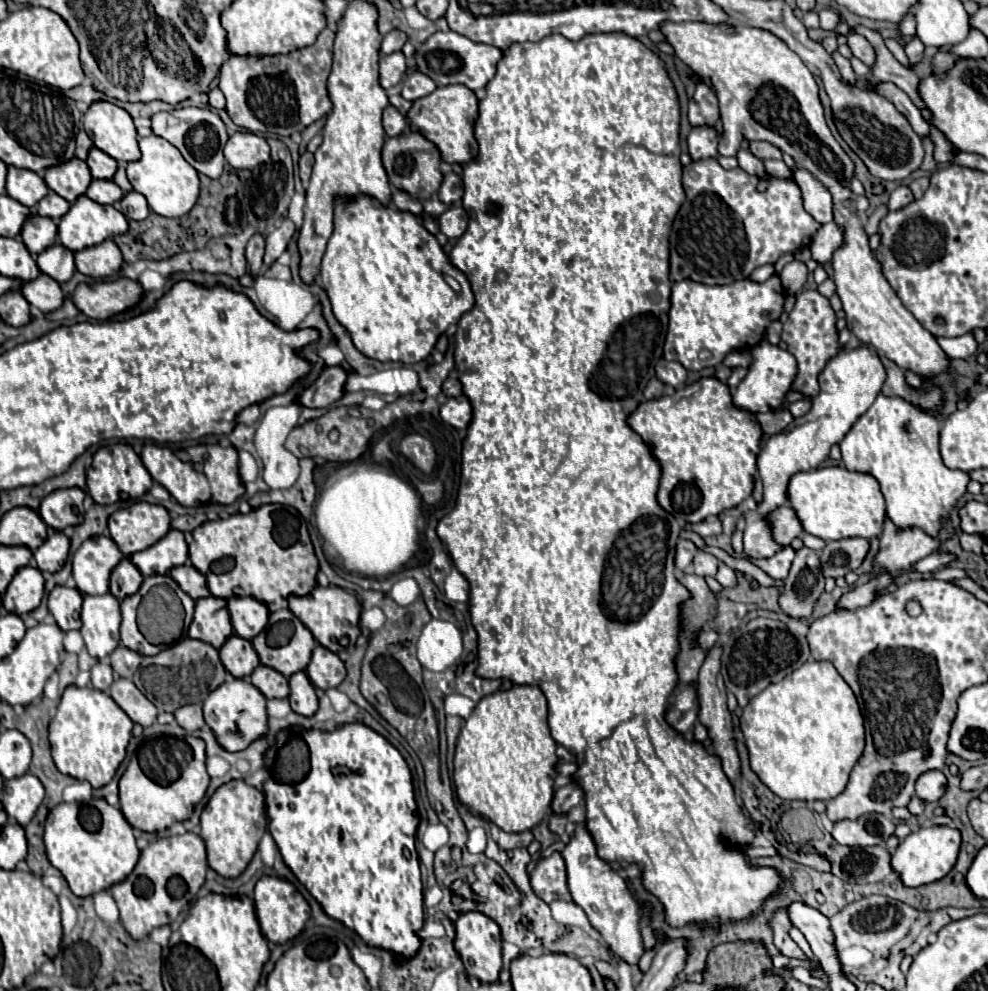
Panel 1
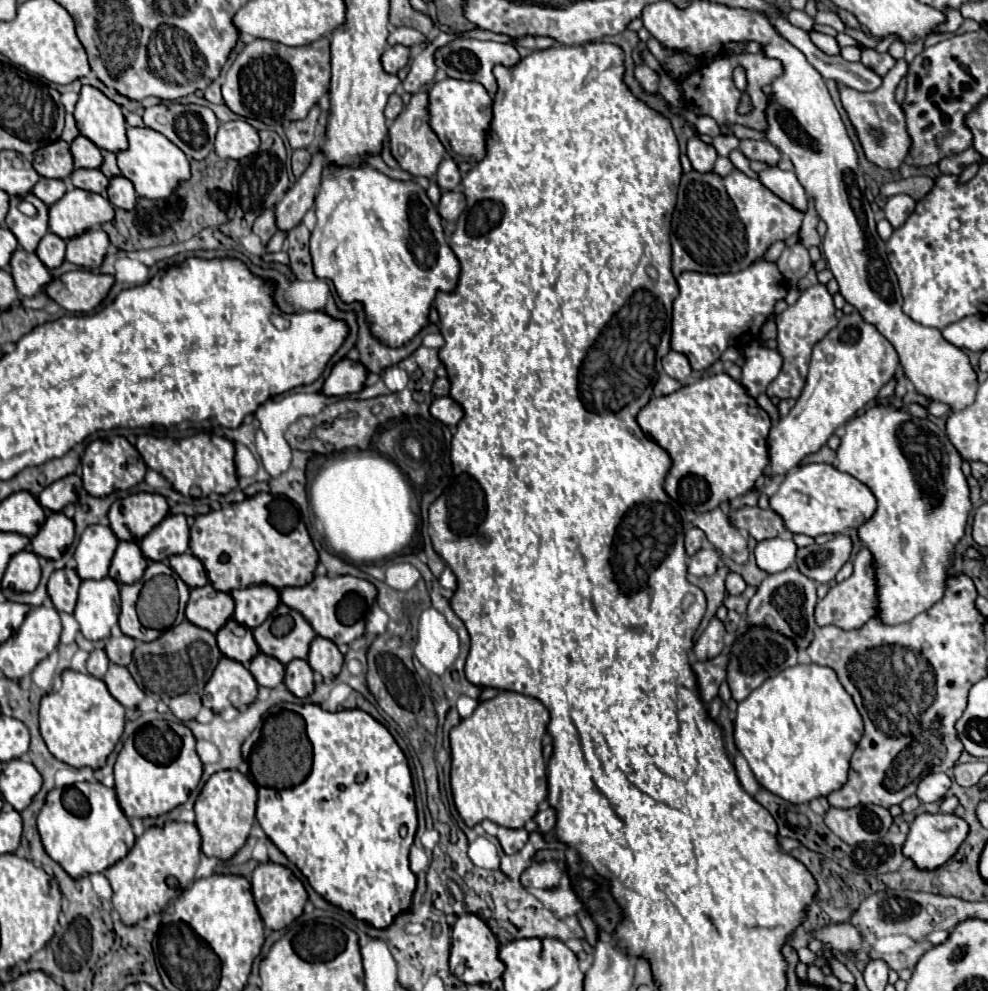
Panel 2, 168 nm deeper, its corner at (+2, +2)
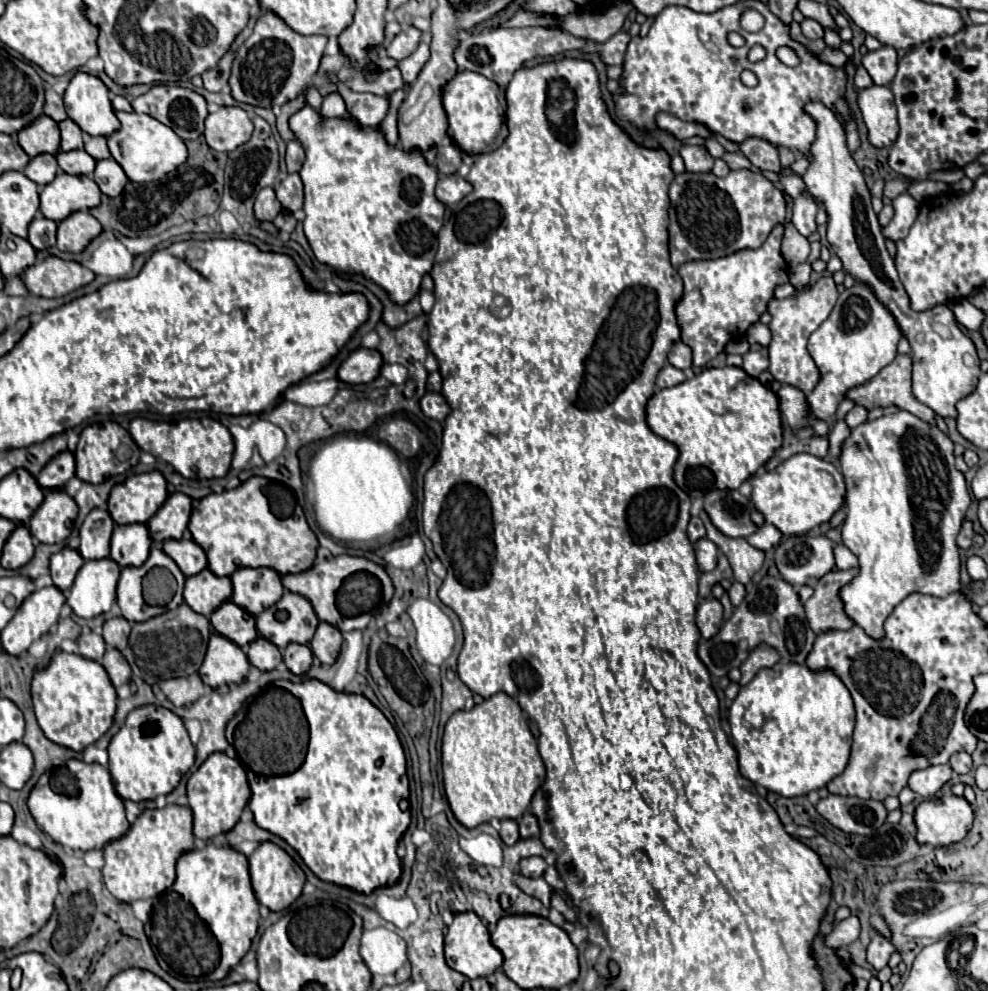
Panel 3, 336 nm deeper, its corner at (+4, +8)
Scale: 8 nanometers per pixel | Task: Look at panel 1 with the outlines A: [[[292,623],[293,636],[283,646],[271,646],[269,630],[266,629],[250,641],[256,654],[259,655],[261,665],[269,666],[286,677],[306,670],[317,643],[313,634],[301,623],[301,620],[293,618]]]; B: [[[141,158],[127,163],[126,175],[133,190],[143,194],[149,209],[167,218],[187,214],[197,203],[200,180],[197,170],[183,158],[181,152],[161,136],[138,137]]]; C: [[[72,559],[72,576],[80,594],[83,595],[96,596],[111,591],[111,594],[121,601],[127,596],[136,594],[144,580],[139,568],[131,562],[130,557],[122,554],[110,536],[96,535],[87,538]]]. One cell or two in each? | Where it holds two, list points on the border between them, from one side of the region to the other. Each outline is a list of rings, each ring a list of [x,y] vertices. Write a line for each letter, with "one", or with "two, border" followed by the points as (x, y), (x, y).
A: one
B: one
C: two, border (124, 556), (110, 572), (109, 590)

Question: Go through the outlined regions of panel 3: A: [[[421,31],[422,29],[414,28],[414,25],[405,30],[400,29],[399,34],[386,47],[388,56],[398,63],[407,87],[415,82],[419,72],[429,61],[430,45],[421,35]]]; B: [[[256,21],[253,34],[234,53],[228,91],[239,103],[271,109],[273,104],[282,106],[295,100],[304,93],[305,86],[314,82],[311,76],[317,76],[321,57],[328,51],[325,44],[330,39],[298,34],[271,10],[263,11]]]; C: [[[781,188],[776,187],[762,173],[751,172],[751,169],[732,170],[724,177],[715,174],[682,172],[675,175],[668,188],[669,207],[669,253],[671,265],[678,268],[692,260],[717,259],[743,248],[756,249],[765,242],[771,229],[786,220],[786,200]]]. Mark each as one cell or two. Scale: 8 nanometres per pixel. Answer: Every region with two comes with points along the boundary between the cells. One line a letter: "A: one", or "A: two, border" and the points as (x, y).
A: two, border (423, 38), (416, 48), (398, 63)
B: one
C: one

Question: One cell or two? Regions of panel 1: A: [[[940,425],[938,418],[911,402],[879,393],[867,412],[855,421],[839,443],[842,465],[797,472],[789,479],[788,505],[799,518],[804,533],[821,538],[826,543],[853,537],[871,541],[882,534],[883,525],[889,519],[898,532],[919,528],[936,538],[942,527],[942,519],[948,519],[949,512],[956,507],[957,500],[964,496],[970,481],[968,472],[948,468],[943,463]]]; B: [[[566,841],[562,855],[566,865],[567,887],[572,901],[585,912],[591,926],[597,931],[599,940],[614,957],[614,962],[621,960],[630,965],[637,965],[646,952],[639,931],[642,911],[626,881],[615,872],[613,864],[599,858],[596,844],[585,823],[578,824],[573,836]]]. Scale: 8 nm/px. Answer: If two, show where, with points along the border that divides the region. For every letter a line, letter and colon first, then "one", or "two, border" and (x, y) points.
A: two, border (841, 465), (851, 471), (868, 473), (877, 482), (885, 503), (884, 516), (886, 518)
B: one

